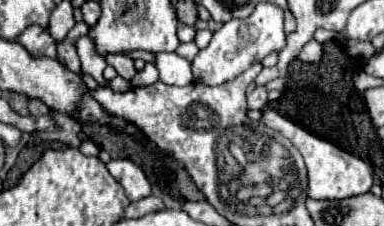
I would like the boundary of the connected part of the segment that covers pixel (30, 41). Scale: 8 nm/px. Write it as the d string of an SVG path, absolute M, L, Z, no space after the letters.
M30 26L26 28L26 32L22 32L22 36L18 38L18 42L26 48L26 52L30 52L30 56L38 58L38 56L46 56L46 58L56 58L56 44L52 40L52 36L48 34L48 30L40 28L40 26Z

